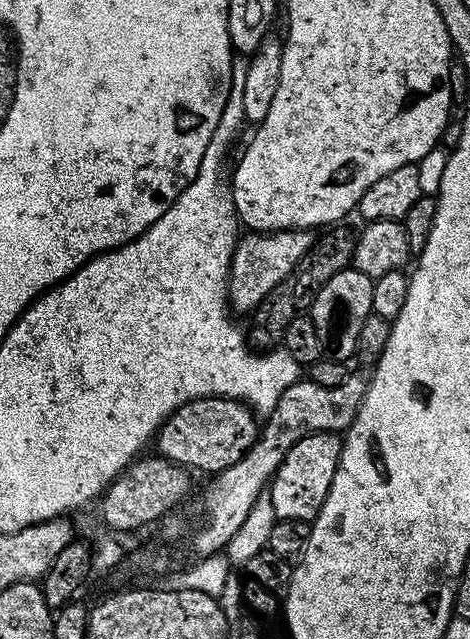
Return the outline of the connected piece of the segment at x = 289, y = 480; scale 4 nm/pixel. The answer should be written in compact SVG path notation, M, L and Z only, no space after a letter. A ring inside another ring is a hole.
M338 433L310 434L305 440L297 440L293 448L281 460L275 477L270 479L271 510L276 519L301 520L311 522L319 514L319 509L329 496L333 476L337 472L339 457L343 451L343 440Z

